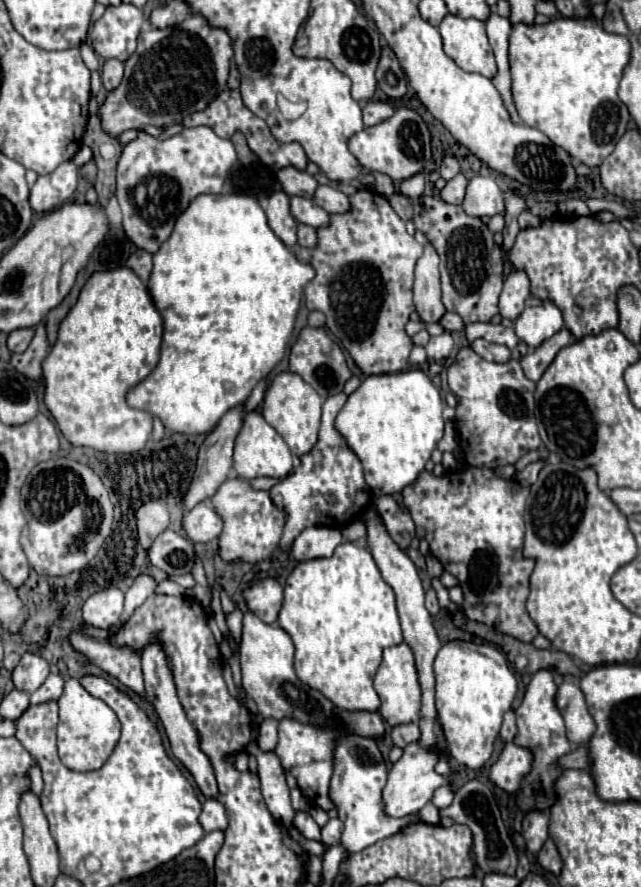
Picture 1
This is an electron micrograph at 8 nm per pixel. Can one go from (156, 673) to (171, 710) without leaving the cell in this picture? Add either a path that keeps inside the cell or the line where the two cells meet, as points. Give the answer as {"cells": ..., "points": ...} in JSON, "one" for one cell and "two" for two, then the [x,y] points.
{"cells":"one","points":[[167,690]]}

